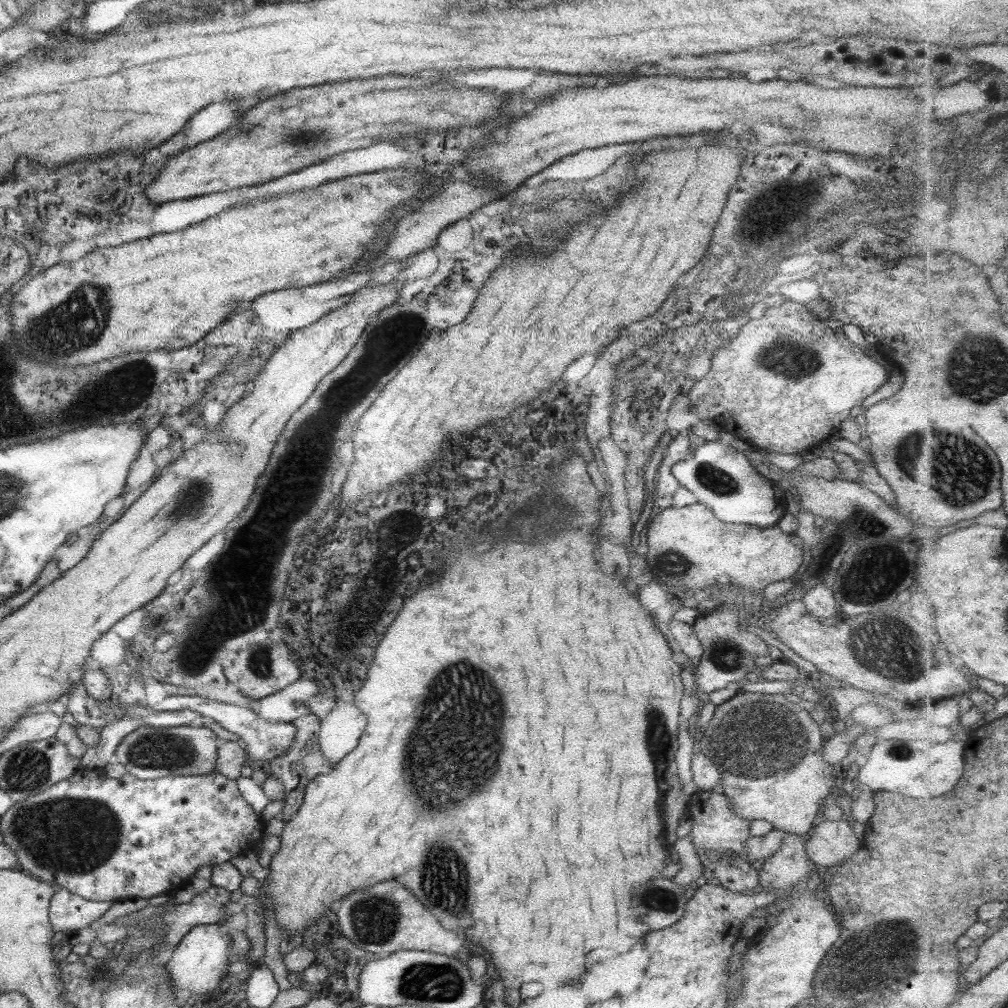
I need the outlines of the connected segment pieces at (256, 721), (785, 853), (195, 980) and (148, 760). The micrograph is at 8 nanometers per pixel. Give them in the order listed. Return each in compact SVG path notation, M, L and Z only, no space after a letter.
M167 695L163 700L152 705L151 710L159 711L176 711L181 709L189 709L199 713L199 716L209 716L215 723L219 723L221 728L225 728L227 732L236 734L243 746L244 754L249 763L256 760L271 760L277 755L287 751L287 747L293 743L296 728L287 722L271 722L259 717L253 710L243 706L221 703L210 699L202 699L199 695Z
M788 833L780 837L779 849L770 857L763 859L763 866L758 870L759 884L758 889L792 889L792 887L801 880L806 880L812 877L814 864L807 858L804 852L804 842L807 838L801 836L791 835Z
M207 923L190 928L165 964L167 976L171 978L171 986L173 986L175 993L187 990L189 996L200 997L206 997L211 993L213 988L217 986L217 982L235 964L234 959L228 956L229 943L230 936L228 934L227 937L219 935L217 924Z
M141 725L125 735L115 748L113 761L122 764L125 773L139 780L153 780L159 776L205 775L216 770L217 747L215 733L207 727L177 726L170 728Z

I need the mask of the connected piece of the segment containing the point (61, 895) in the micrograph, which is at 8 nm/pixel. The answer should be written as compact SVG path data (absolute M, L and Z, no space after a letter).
M63 889L57 890L51 896L50 904L48 905L48 926L51 934L62 932L62 941L67 942L71 935L79 928L89 927L89 923L97 920L109 908L109 903L106 901L91 901L85 900L80 896L71 894Z

